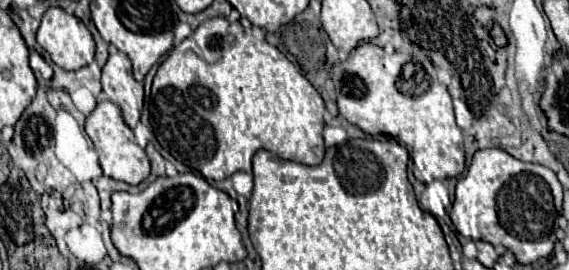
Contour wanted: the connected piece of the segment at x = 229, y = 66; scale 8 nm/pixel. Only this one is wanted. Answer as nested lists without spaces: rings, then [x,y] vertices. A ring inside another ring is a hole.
[[[215,17],[215,19],[209,19],[209,21],[203,21],[183,43],[173,47],[171,53],[167,55],[167,59],[161,63],[161,67],[157,69],[157,75],[153,79],[151,97],[153,97],[153,103],[149,105],[149,113],[151,113],[151,125],[153,125],[153,131],[155,131],[159,145],[163,149],[167,149],[177,161],[181,161],[189,169],[201,173],[207,181],[223,181],[237,171],[251,173],[251,157],[259,149],[271,151],[273,155],[277,155],[281,159],[289,159],[289,161],[297,161],[297,163],[305,163],[305,165],[319,165],[325,157],[325,143],[323,143],[325,103],[323,103],[319,91],[305,79],[305,75],[297,69],[297,65],[293,65],[277,47],[269,45],[267,41],[255,39],[251,33],[247,33],[243,29],[243,25],[239,21],[229,23],[225,17]]]

